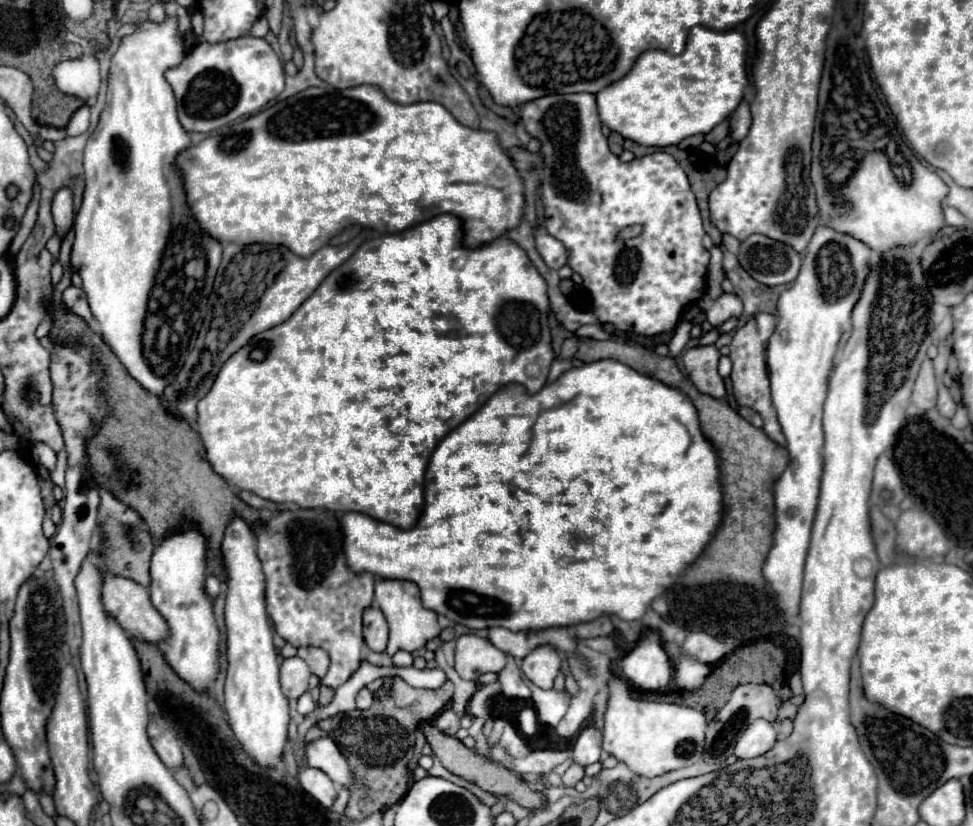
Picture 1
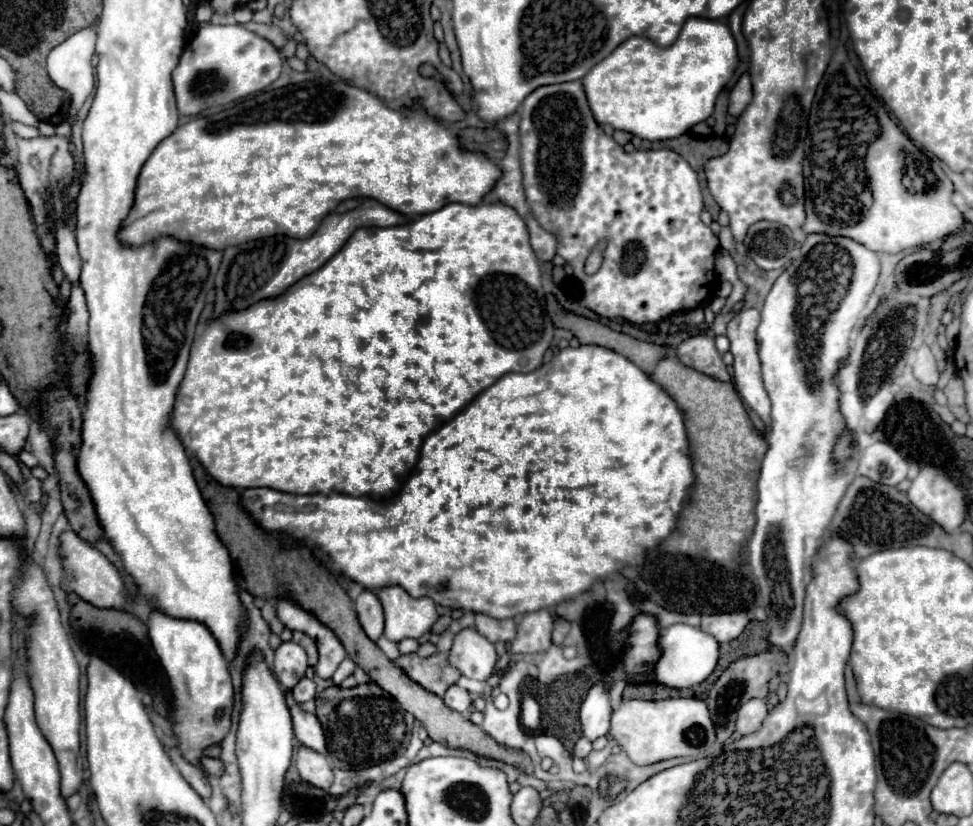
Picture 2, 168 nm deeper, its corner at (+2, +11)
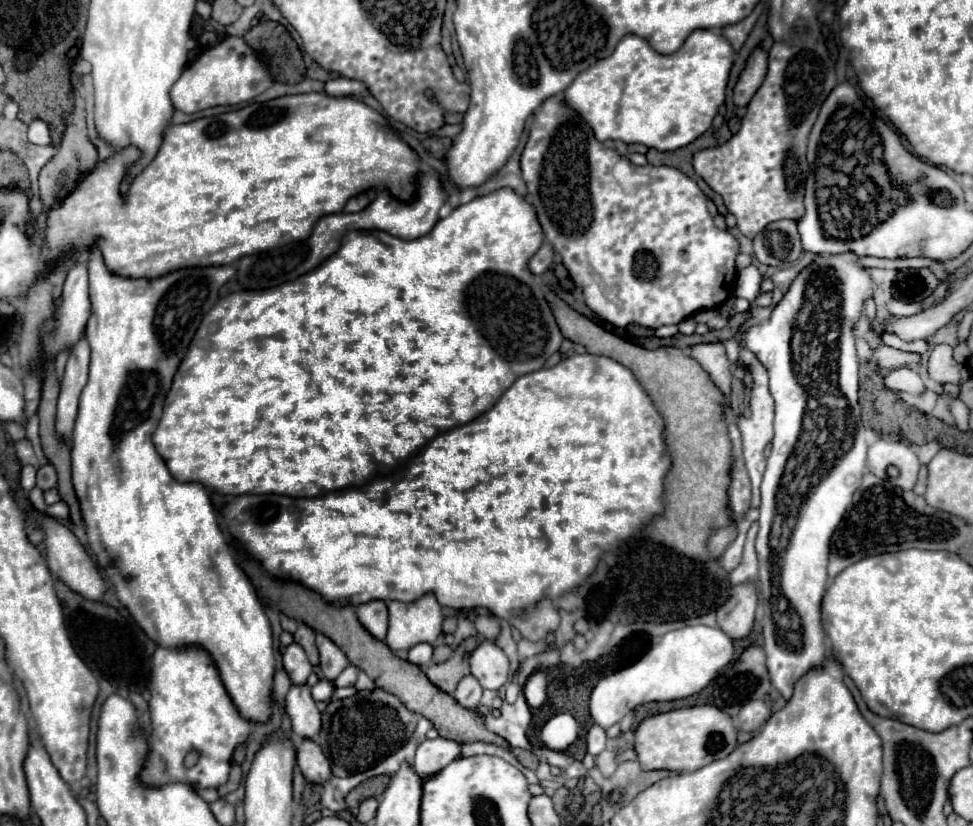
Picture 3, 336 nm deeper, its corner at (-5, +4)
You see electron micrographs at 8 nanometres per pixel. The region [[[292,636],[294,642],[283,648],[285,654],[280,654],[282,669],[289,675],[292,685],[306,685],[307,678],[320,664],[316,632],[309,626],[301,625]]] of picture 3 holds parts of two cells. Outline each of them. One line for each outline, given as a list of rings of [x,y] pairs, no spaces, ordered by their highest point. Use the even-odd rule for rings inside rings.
[[[301,625],[292,636],[294,637],[295,643],[303,648],[312,666],[317,669],[318,664],[320,664],[320,654],[316,645],[316,632],[309,626]]]
[[[295,641],[283,648],[285,654],[280,654],[282,669],[287,672],[292,685],[306,685],[309,675],[316,671],[315,667],[309,662],[305,651]]]

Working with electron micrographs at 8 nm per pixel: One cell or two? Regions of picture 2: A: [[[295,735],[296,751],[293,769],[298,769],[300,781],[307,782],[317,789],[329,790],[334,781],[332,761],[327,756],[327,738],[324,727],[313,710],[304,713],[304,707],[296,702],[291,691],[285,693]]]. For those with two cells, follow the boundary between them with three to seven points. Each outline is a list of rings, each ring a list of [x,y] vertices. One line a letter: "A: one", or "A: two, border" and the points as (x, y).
A: two, border (298, 745), (304, 744), (326, 754)

